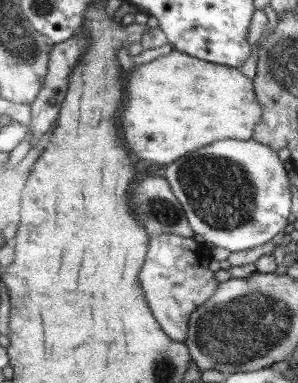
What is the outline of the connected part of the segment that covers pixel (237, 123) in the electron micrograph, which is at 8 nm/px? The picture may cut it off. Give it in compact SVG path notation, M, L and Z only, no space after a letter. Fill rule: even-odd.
M175 49L168 55L135 67L126 85L130 85L130 93L126 93L126 109L122 109L122 133L126 133L126 145L130 145L130 151L136 157L158 165L168 165L178 157L220 139L248 141L263 113L253 89L253 80L240 69L202 61Z

